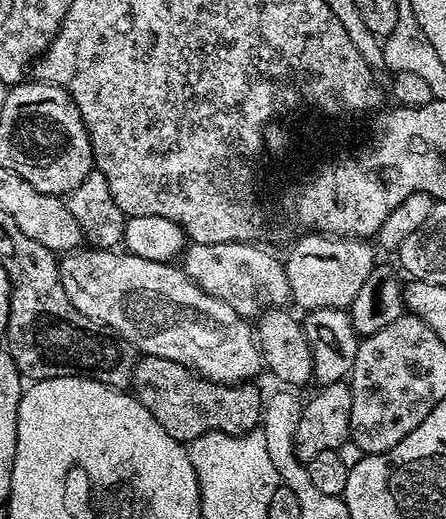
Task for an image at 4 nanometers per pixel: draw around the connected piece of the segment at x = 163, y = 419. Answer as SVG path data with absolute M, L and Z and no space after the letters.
M142 355L135 362L130 378L134 398L144 405L144 409L148 409L148 413L152 413L152 417L156 417L156 421L160 421L168 437L183 445L209 431L246 435L255 430L262 422L264 395L254 385L250 381L213 383L184 365L155 355Z

